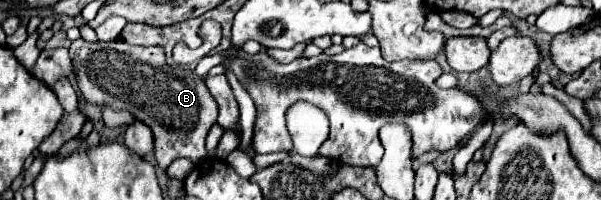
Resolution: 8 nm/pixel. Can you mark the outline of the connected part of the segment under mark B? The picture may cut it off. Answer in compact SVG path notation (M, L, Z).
M78 38L70 44L70 58L88 102L112 110L128 110L152 128L160 168L166 170L176 158L190 158L194 164L206 158L204 140L218 118L216 100L196 72L168 66L162 46L130 46L120 38L90 44Z

